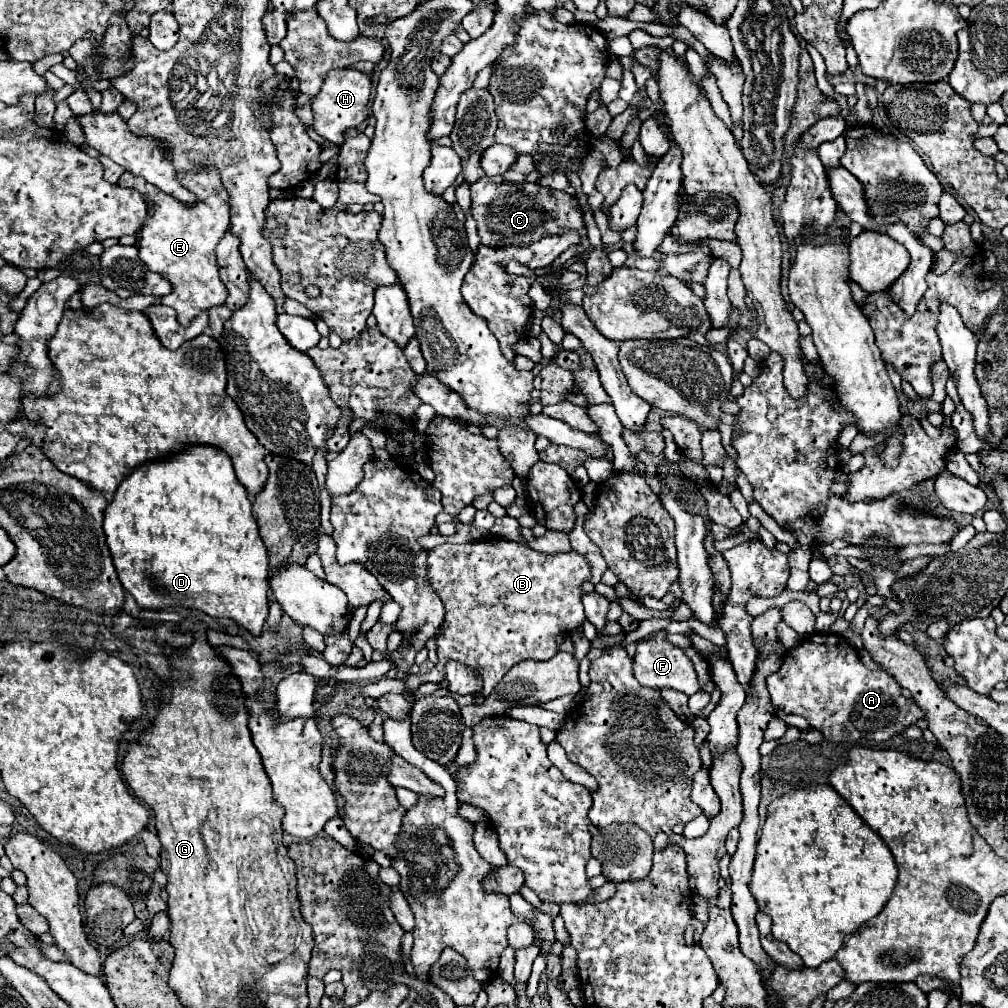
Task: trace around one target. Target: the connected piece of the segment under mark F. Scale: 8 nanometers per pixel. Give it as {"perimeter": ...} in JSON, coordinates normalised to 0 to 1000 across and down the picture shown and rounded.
{"perimeter":[[[656,625],[648,635],[636,635],[632,637],[632,647],[630,647],[630,673],[644,681],[644,683],[668,683],[668,685],[674,685],[682,690],[689,688],[695,685],[693,677],[691,677],[691,669],[689,669],[689,663],[686,659],[686,655],[678,649],[676,643],[668,641],[666,637],[660,635],[660,627]]]}

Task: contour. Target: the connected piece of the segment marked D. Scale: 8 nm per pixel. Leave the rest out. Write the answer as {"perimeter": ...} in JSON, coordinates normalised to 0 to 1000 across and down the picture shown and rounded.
{"perimeter":[[[195,442],[195,444],[184,444],[182,448],[168,452],[168,456],[154,456],[146,458],[138,464],[134,464],[116,484],[110,500],[104,506],[104,516],[102,516],[102,528],[106,532],[106,542],[116,565],[116,573],[120,575],[122,583],[132,589],[136,595],[138,603],[142,605],[164,605],[164,603],[186,603],[186,605],[195,605],[211,613],[229,613],[233,619],[243,623],[251,631],[259,631],[261,619],[265,613],[265,603],[267,603],[267,554],[263,540],[257,532],[255,518],[249,508],[249,496],[245,494],[243,484],[237,480],[233,474],[233,466],[229,460],[229,454],[223,452],[223,448],[217,448],[215,444],[209,442]]]}

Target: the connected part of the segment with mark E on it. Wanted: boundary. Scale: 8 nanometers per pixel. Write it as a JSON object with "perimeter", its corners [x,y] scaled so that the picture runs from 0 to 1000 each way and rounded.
{"perimeter":[[[199,167],[195,171],[178,173],[178,179],[182,179],[182,185],[186,185],[197,196],[193,204],[186,206],[178,202],[172,194],[158,190],[158,187],[146,183],[144,179],[138,179],[136,175],[130,175],[128,171],[124,171],[116,183],[134,187],[142,192],[144,198],[150,198],[154,202],[154,210],[144,218],[144,224],[138,232],[138,256],[152,270],[160,272],[170,280],[172,288],[170,292],[160,296],[160,302],[170,304],[176,310],[178,321],[186,325],[195,312],[205,310],[211,304],[223,302],[225,298],[227,290],[217,276],[213,244],[229,224],[229,210],[227,194],[217,179],[217,171],[207,171]]]}

